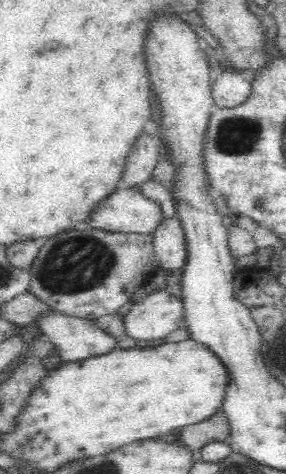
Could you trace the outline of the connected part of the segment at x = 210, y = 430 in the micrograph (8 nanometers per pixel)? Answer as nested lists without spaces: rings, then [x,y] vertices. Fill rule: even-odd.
[[[221,410],[203,423],[183,427],[179,430],[183,441],[191,450],[201,450],[212,442],[226,442],[230,436],[230,423]]]

